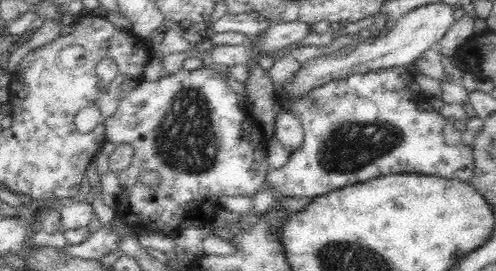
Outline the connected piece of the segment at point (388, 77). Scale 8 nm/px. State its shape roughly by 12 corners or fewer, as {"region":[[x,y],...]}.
{"region":[[407,67],[288,102],[302,144],[265,180],[312,199],[404,173],[470,183],[473,147]]}

